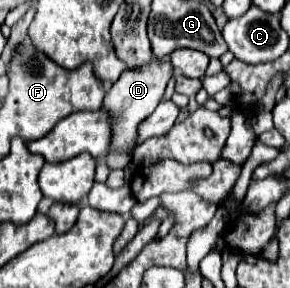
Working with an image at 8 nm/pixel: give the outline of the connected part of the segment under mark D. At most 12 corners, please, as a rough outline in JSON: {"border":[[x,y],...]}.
{"border":[[153,60],[125,70],[107,92],[115,138],[133,154],[139,122],[163,100],[173,66]]}

